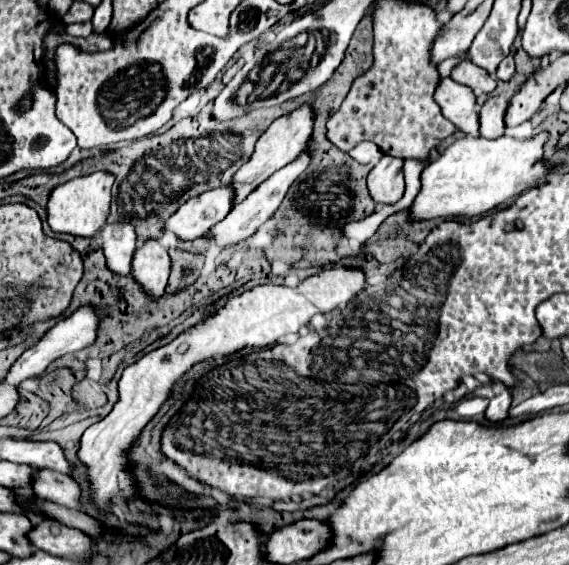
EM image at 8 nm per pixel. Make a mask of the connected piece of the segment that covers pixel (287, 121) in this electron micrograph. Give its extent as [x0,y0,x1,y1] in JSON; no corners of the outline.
[233,104,315,204]

